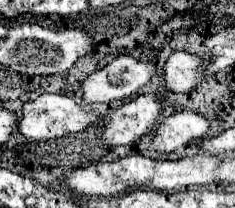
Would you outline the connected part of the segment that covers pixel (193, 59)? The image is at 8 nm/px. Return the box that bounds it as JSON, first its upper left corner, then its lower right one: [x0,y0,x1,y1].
[164,52,202,92]

